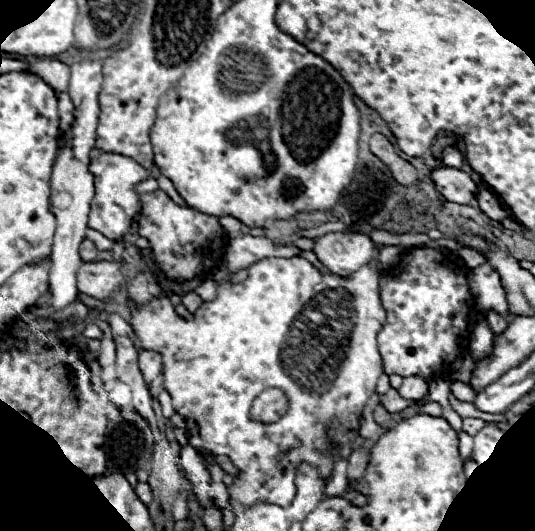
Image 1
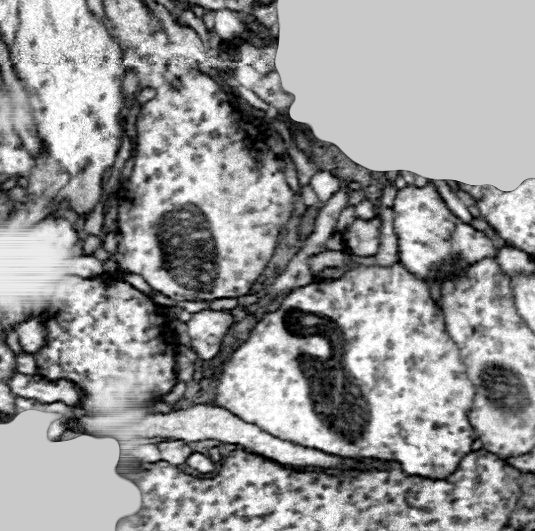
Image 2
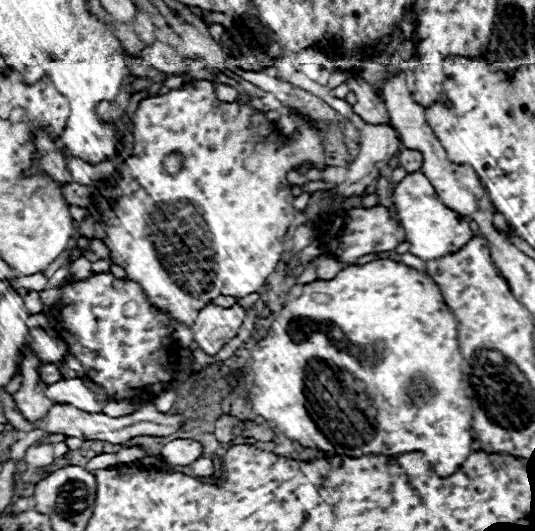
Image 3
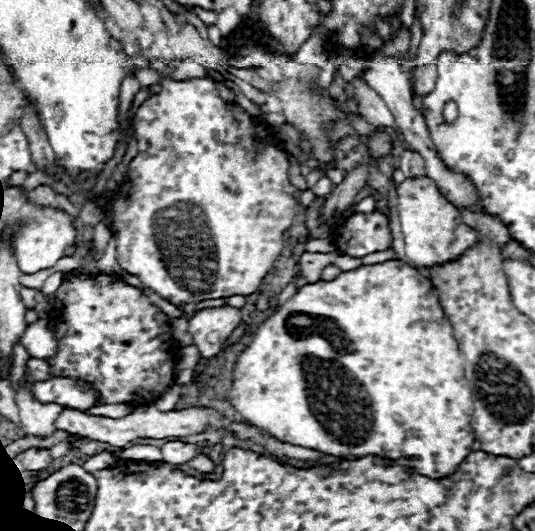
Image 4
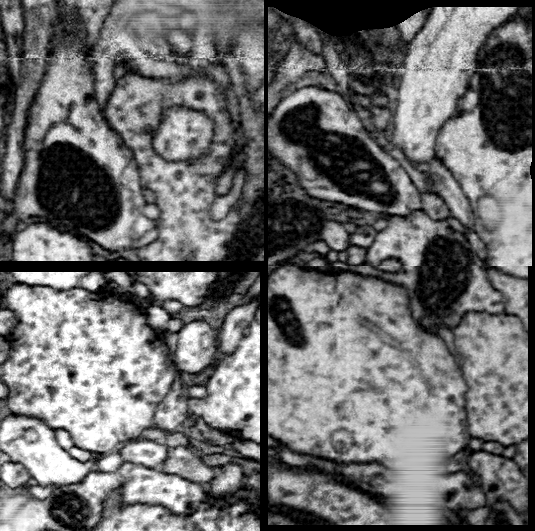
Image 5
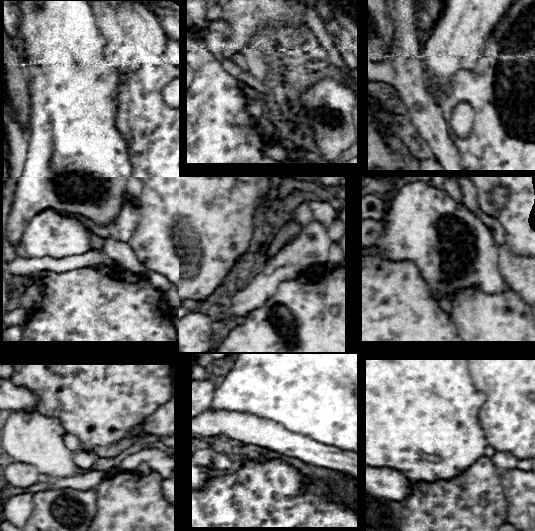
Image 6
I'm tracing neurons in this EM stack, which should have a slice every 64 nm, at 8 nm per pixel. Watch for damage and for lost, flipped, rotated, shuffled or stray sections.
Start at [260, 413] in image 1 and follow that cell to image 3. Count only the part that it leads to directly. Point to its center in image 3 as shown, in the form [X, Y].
[173, 164]

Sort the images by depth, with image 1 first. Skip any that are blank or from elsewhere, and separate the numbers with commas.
1, 3, 4, 2, 6, 5

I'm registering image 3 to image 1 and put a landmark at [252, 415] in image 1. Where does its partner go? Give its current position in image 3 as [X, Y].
[178, 145]

